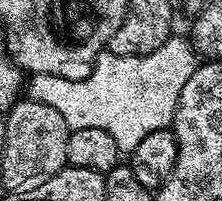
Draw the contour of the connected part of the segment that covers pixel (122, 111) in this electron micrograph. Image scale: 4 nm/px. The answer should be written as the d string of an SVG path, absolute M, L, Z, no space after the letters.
M170 38L159 46L159 50L151 50L151 54L142 56L116 56L106 50L93 63L91 74L82 80L59 78L55 74L30 75L28 99L59 110L63 122L67 122L71 130L107 130L107 134L115 138L115 146L119 146L121 153L131 154L147 134L155 134L155 130L172 125L179 94L183 94L187 78L191 78L199 67L197 49L188 39L177 39Z

